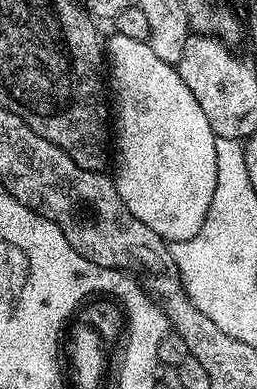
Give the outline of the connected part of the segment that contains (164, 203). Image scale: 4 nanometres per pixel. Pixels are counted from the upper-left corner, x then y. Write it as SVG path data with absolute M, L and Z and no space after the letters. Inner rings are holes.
M118 33L108 34L105 59L109 64L113 103L119 106L119 123L117 119L117 130L113 135L113 147L117 152L113 159L113 178L117 193L121 193L121 201L129 205L129 213L133 213L137 221L145 221L145 225L149 225L149 229L168 244L189 241L197 237L201 225L205 225L209 205L217 189L216 138L209 120L201 105L197 105L197 97L189 93L189 85L181 81L176 64L161 61L149 44Z

